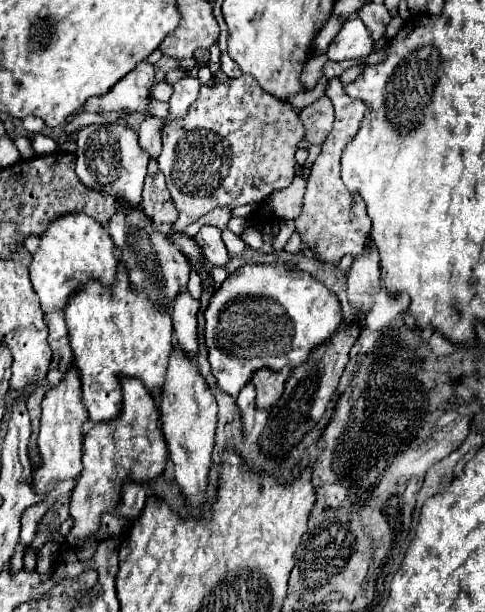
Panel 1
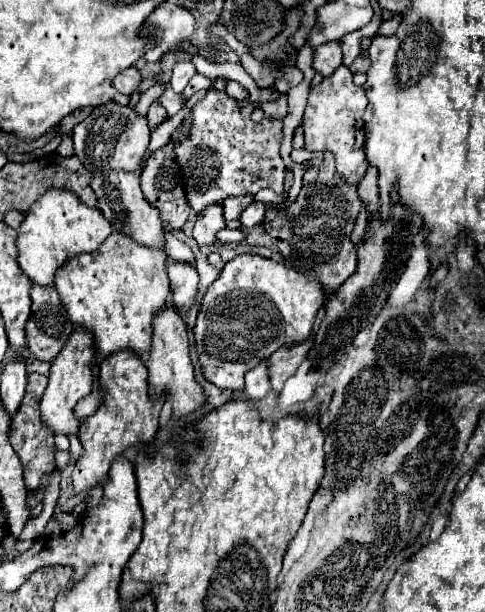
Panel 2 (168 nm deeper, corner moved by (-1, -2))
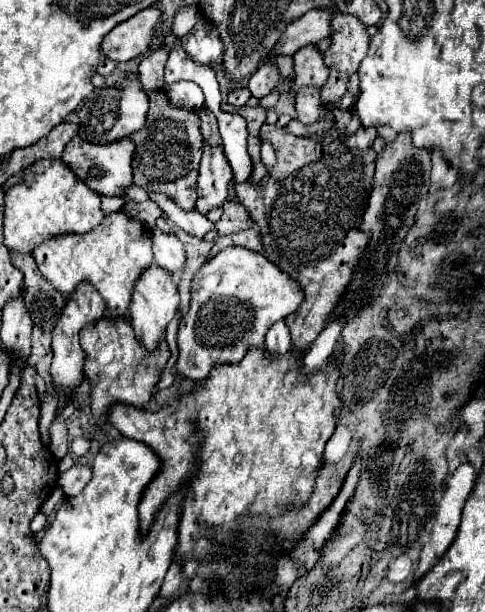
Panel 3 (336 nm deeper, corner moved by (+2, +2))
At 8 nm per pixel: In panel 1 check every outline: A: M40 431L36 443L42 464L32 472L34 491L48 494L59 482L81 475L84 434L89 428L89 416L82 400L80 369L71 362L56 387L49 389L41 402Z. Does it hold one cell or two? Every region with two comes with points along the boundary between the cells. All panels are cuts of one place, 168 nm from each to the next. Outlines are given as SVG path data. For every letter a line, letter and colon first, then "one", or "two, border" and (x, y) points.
A: one

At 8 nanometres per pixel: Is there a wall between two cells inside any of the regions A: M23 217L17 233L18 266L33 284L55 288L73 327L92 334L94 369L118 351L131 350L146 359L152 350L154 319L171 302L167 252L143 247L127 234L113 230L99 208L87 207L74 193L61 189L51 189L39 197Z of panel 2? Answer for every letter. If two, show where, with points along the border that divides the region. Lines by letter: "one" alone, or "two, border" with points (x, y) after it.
A: two, border (112, 229), (94, 252), (80, 253), (73, 256), (55, 273), (55, 287)

